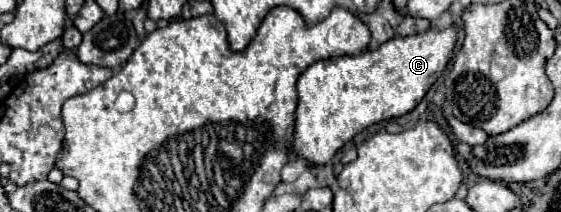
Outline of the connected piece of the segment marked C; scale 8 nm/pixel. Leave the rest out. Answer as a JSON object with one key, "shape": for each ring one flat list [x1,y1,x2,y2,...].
{"shape":[[430,28,416,36,396,36,384,42,378,50,366,50,358,56,318,60,308,66,296,84,298,106,292,154,304,158,310,166,324,166,364,128,410,112,444,72,454,44,454,28,442,32]]}

